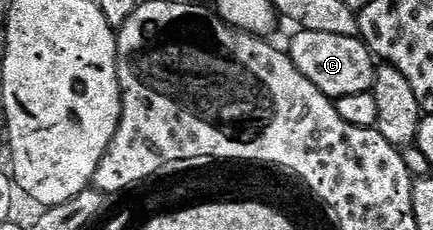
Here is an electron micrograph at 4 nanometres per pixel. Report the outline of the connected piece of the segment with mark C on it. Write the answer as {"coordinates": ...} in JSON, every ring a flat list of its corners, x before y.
{"coordinates":[[298,29,297,35,287,45,289,59,323,92,331,99,343,96,352,96,354,92,370,92,373,88,373,78,377,74,375,59,365,47,360,37,332,35,329,32,317,32]]}

